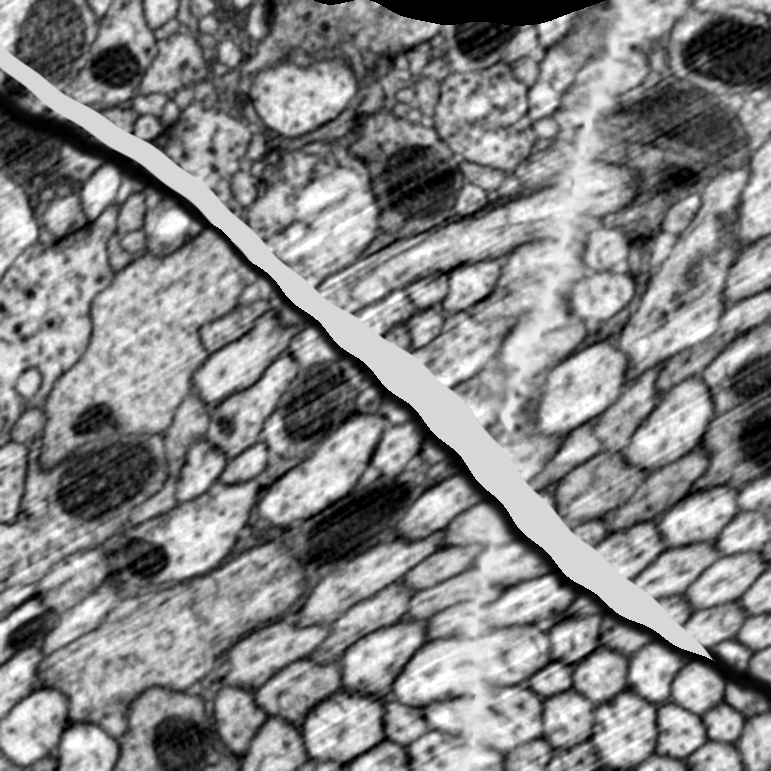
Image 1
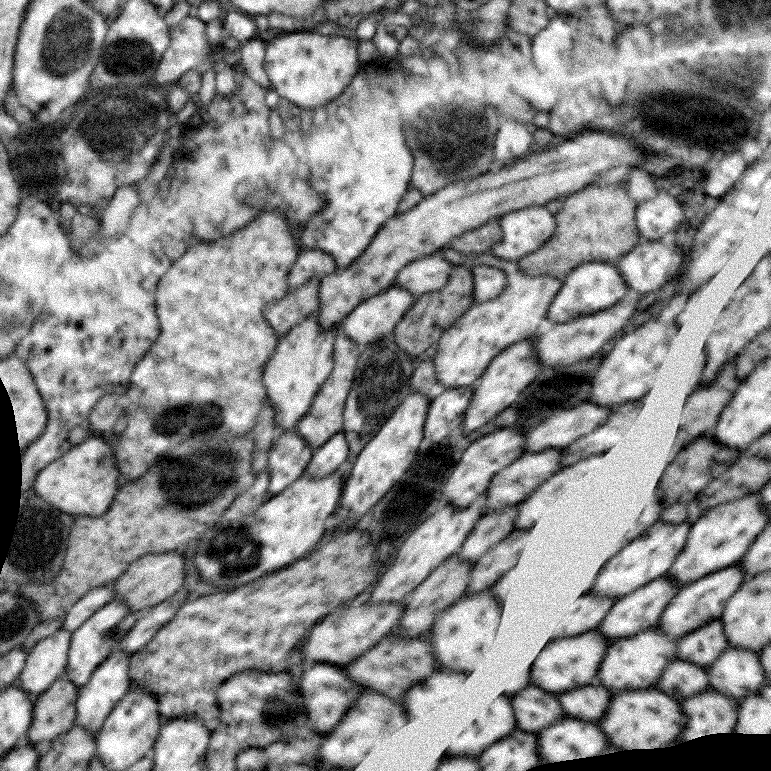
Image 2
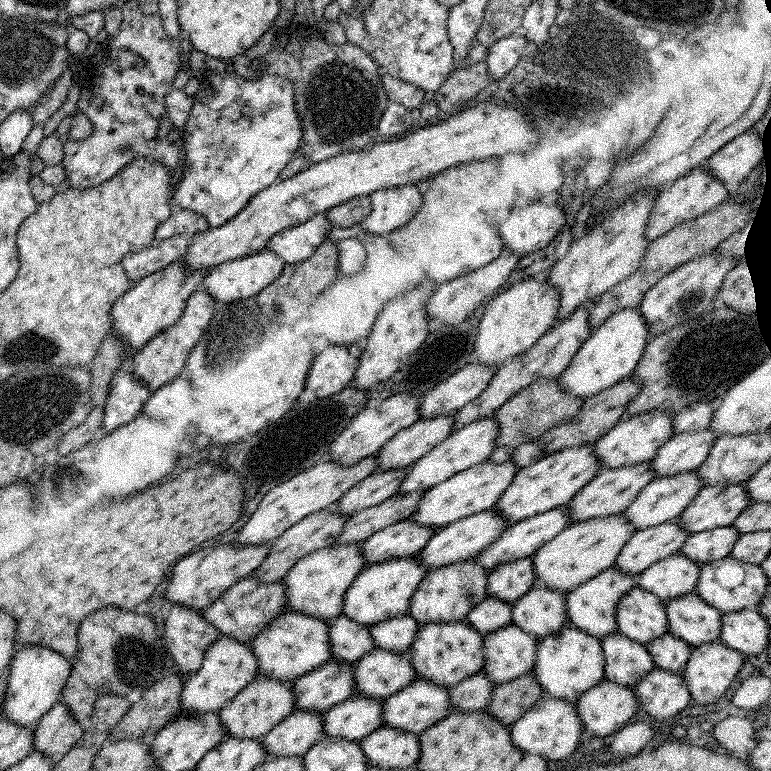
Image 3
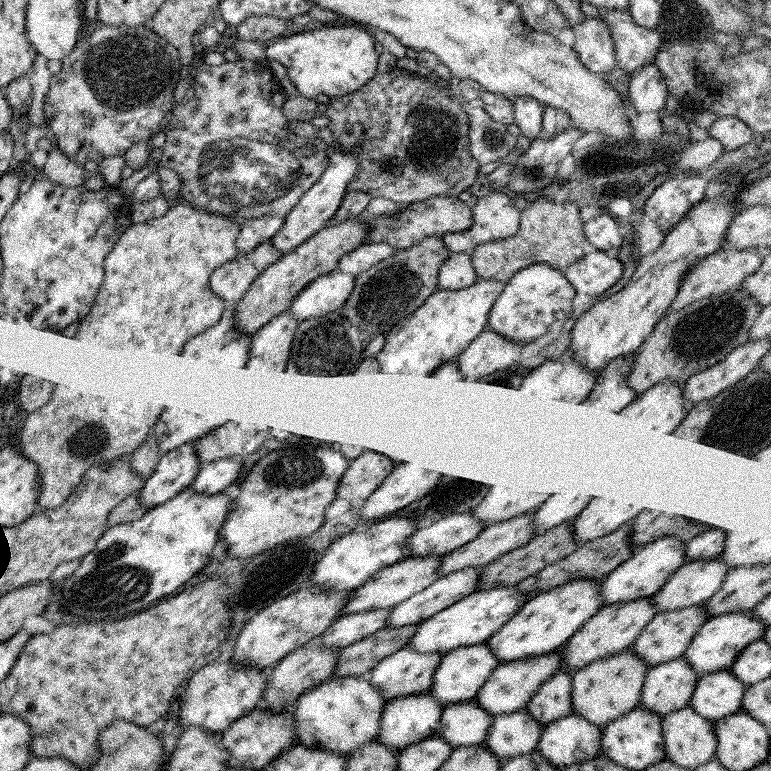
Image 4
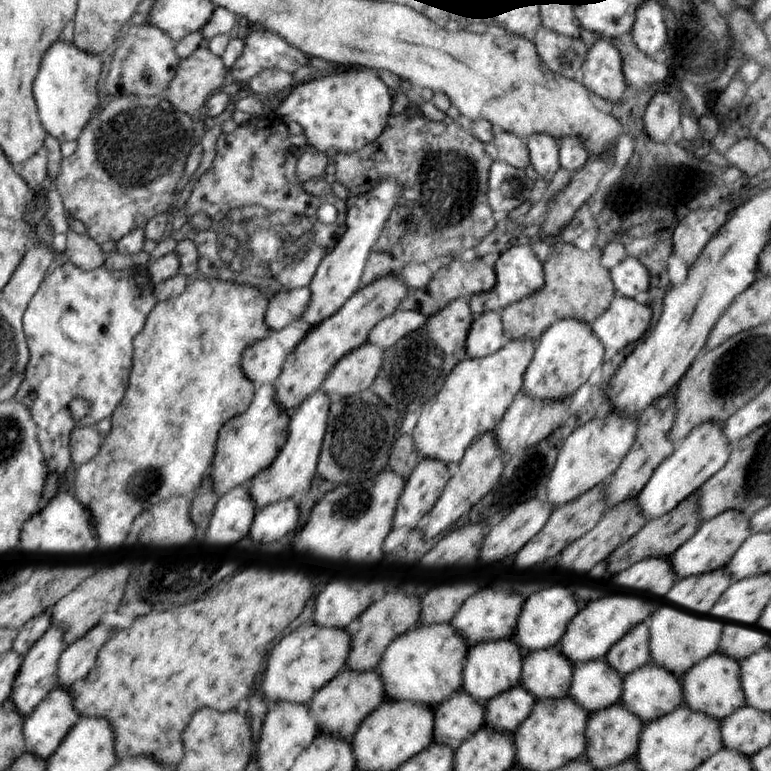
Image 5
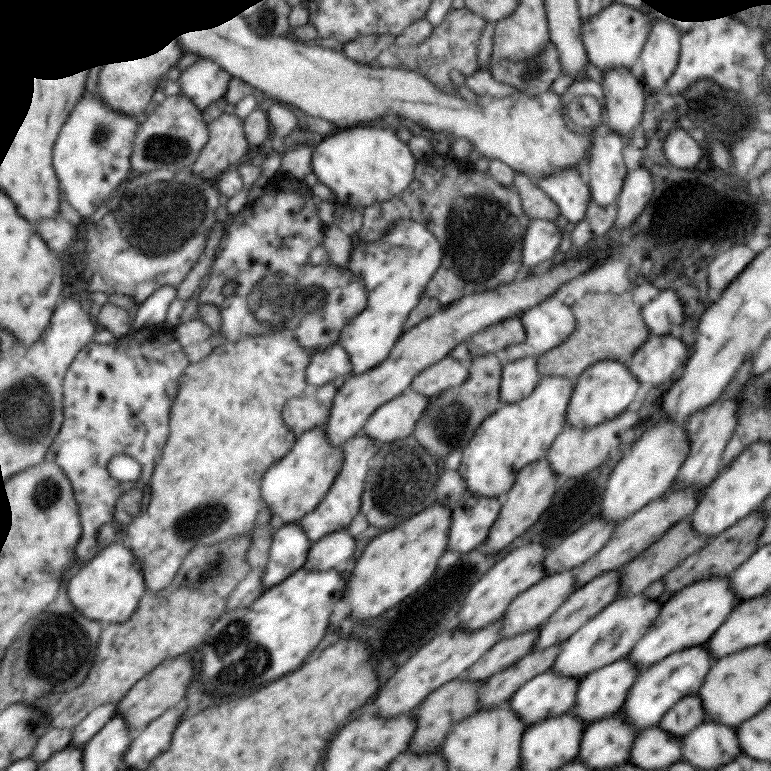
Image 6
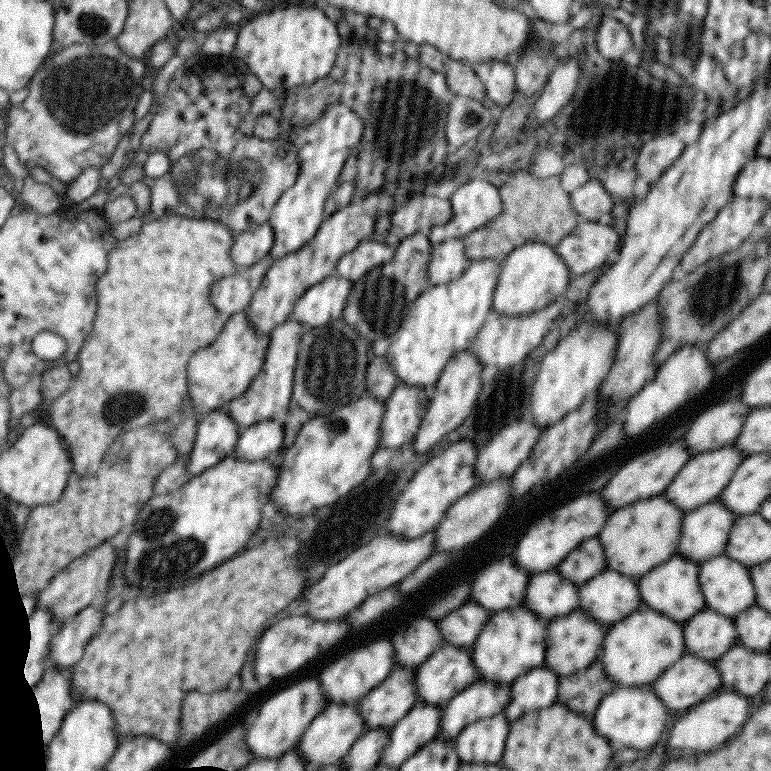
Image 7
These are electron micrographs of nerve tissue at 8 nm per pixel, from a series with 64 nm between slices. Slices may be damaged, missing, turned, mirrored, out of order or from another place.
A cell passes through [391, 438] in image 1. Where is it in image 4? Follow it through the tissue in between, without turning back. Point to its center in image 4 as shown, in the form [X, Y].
[365, 474]

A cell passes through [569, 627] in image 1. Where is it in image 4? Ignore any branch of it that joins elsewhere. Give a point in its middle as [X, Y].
[553, 701]

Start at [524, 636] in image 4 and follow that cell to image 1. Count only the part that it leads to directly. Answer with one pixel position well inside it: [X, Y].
[624, 556]

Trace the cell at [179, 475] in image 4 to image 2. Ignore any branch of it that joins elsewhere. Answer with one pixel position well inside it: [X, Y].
[289, 456]

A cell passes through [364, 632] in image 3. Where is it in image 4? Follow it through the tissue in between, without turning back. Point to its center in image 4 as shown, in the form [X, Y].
[373, 763]

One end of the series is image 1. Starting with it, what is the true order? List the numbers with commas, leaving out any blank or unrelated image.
1, 3, 2, 6, 7, 5, 4

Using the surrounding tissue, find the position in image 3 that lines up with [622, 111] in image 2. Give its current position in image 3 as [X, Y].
[499, 97]

